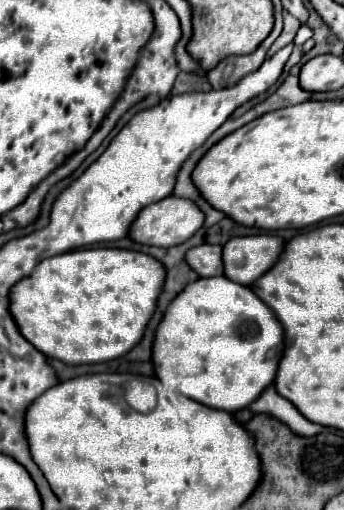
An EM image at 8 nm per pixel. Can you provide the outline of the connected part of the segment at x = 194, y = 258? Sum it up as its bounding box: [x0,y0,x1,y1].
[185,245,223,277]

